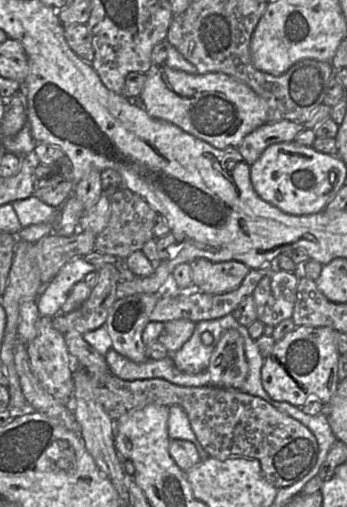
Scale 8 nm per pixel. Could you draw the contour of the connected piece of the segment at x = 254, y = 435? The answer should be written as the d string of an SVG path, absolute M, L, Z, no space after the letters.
M74 362L74 366L79 367L78 370L76 370L73 367L74 388L75 387L78 388L78 396L84 395L85 391L89 391L90 393L92 393L93 398L103 407L104 411L109 415L109 417L111 417L113 421L117 421L125 414L134 410L142 409L145 406L150 405L150 404L162 405L166 407L171 407L173 405L180 405L185 410L188 416L190 425L192 427L192 430L195 433L199 443L211 457L218 458L218 459L226 459L230 457L246 457L246 458L257 459L260 462L261 471L263 473L264 478L277 489L291 486L297 481L299 481L300 479L302 479L313 468L313 466L315 465L317 461L318 443L313 433L301 422L279 411L274 406L272 406L271 404L269 404L268 402L266 402L265 400L263 400L262 398L258 396L253 396L251 394L248 394L238 389L216 387L213 385L200 386L200 387L179 386L161 378L145 379L145 380L123 380L117 377L116 375L114 375L111 371L107 373L94 374L94 373L89 373L88 371L86 371L84 368L76 364L76 362Z

